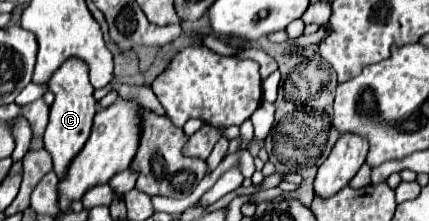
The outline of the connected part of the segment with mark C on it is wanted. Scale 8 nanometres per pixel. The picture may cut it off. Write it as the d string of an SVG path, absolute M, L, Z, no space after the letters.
M74 59L66 61L54 73L54 79L50 79L50 91L54 93L56 99L50 107L50 121L48 121L48 127L46 127L44 145L46 145L46 151L54 159L54 173L62 181L66 177L68 165L82 151L82 145L86 145L90 131L92 131L94 115L96 115L96 101L92 97L94 87L88 81L86 65L82 65L82 61L74 61Z

